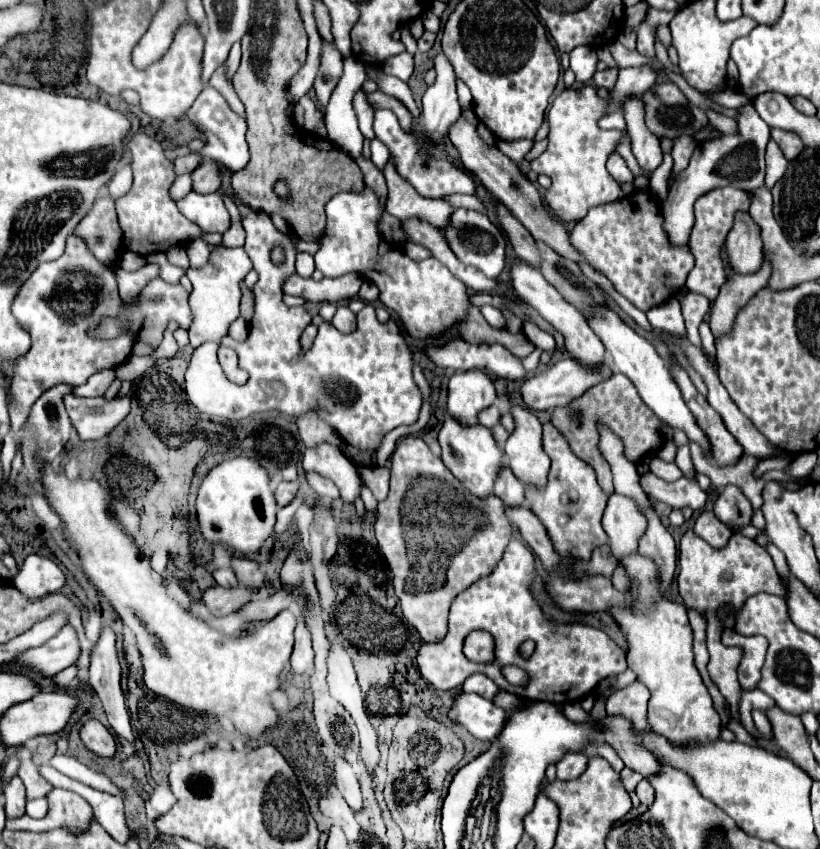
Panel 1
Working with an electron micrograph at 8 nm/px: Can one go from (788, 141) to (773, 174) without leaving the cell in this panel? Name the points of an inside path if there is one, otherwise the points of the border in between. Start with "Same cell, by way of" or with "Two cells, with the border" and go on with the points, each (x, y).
Two cells, with the border (771, 139), (774, 139), (778, 143), (778, 146), (780, 146), (782, 152), (784, 153), (784, 156), (786, 157), (786, 160), (789, 161)

